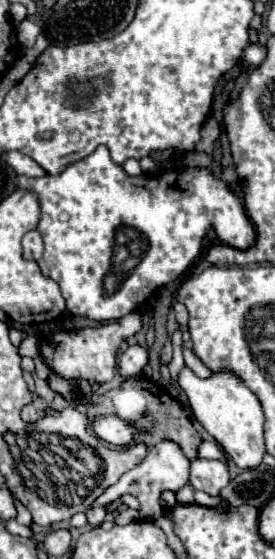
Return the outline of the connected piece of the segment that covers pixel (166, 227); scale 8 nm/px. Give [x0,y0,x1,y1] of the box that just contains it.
[18,146,256,322]

